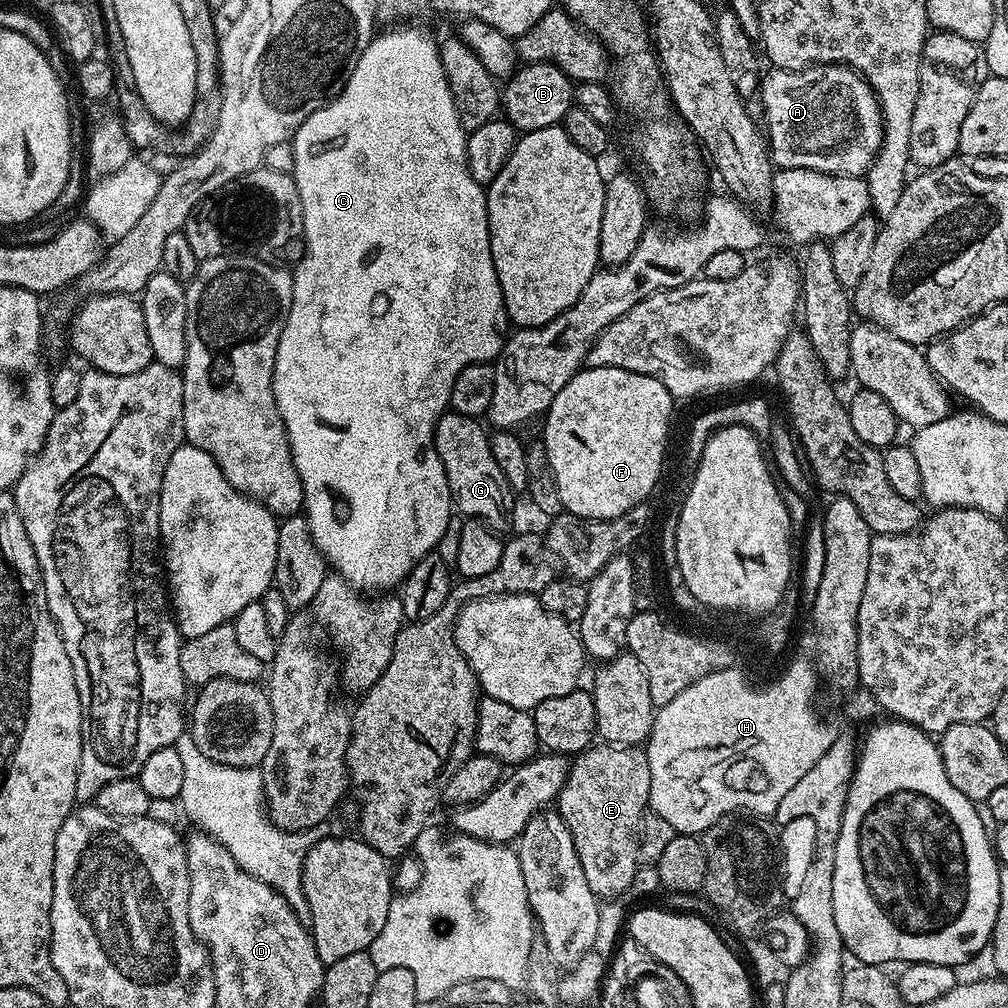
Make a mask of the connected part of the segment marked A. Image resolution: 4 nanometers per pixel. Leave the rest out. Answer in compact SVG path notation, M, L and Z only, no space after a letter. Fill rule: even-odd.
M813 64L811 68L803 68L797 72L787 72L784 68L769 71L761 79L758 98L764 104L762 117L763 127L766 129L766 143L772 157L772 163L776 168L801 168L802 170L814 170L815 172L832 172L836 176L863 177L868 167L872 165L872 159L878 154L878 150L884 141L884 119L880 113L880 102L876 98L876 91L864 81L863 76L844 64Z

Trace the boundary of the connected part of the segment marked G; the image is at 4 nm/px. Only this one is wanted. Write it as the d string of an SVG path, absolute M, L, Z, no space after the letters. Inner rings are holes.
M451 410L445 412L436 423L436 449L446 470L446 482L450 486L455 511L461 517L483 520L489 528L501 530L508 524L514 491L507 484L501 467L495 462L489 433L484 432L485 425L480 423L475 416Z

